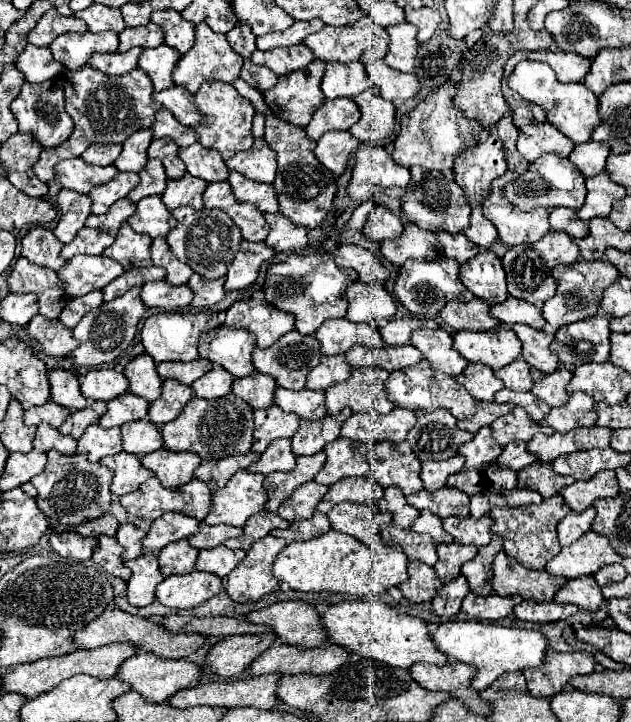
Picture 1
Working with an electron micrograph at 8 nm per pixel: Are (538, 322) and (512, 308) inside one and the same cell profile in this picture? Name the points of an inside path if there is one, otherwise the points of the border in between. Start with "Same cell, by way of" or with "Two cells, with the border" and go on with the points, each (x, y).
Same cell, by way of (525, 312)

